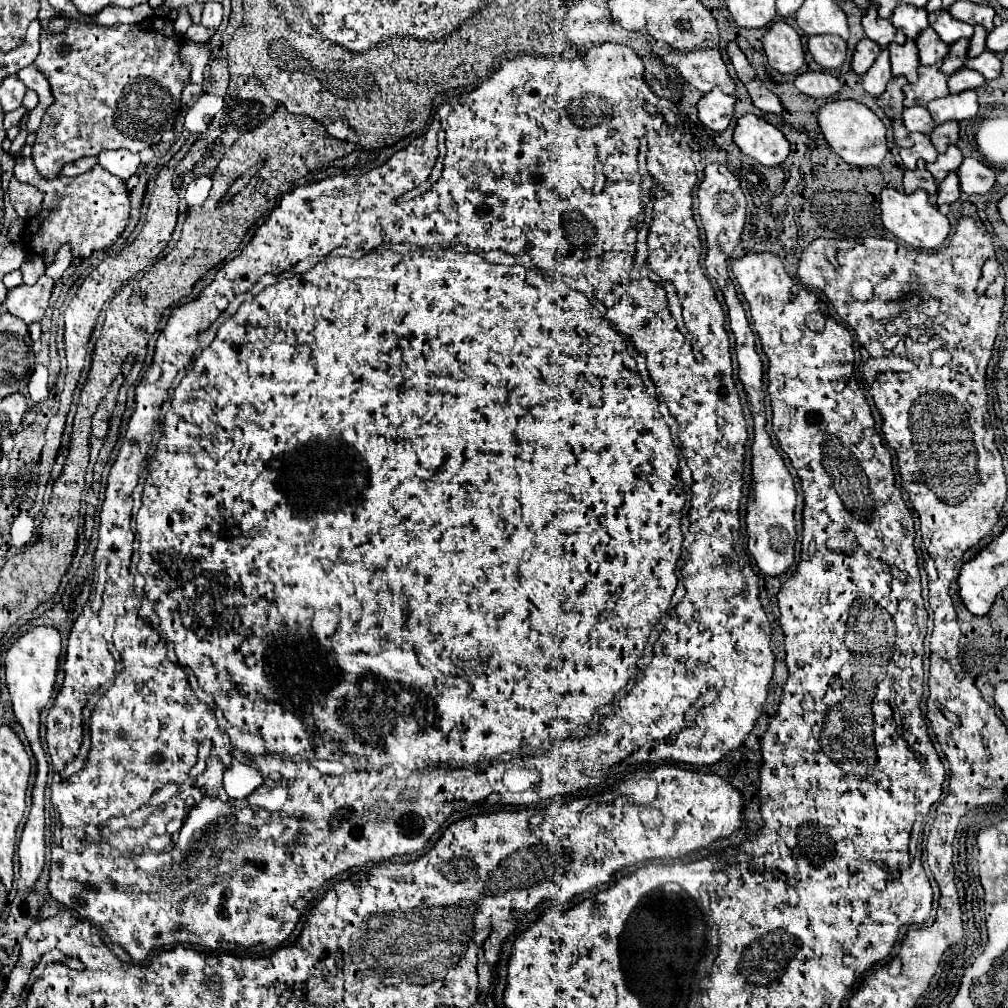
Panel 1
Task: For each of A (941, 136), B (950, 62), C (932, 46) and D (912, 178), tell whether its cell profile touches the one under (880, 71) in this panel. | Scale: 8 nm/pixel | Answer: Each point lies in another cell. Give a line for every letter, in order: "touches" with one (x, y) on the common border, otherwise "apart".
A: apart
B: apart
C: apart
D: apart

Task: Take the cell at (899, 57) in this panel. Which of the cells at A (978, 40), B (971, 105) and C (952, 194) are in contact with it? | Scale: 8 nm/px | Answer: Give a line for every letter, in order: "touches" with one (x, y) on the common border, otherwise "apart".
A: apart
B: apart
C: apart

